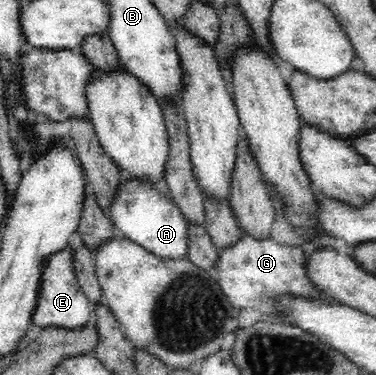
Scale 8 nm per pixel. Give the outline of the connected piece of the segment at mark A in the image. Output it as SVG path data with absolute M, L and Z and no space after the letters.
M123 173L116 193L108 206L109 217L119 236L143 246L162 257L186 257L188 252L188 221L163 185L130 177Z

